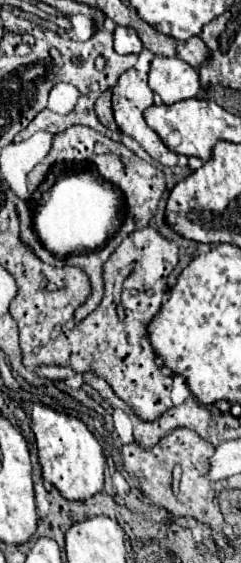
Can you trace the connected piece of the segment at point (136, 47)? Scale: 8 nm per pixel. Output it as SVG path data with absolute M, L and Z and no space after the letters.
M117 26L115 28L115 50L117 54L139 54L143 50L143 44L133 28Z

